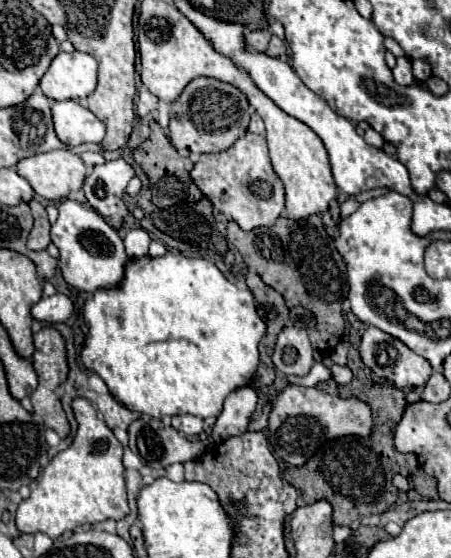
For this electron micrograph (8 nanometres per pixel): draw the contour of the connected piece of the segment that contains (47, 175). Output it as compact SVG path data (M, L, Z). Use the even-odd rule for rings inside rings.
M57 149L21 159L17 163L17 173L31 183L37 195L59 201L83 187L85 163L77 155Z

